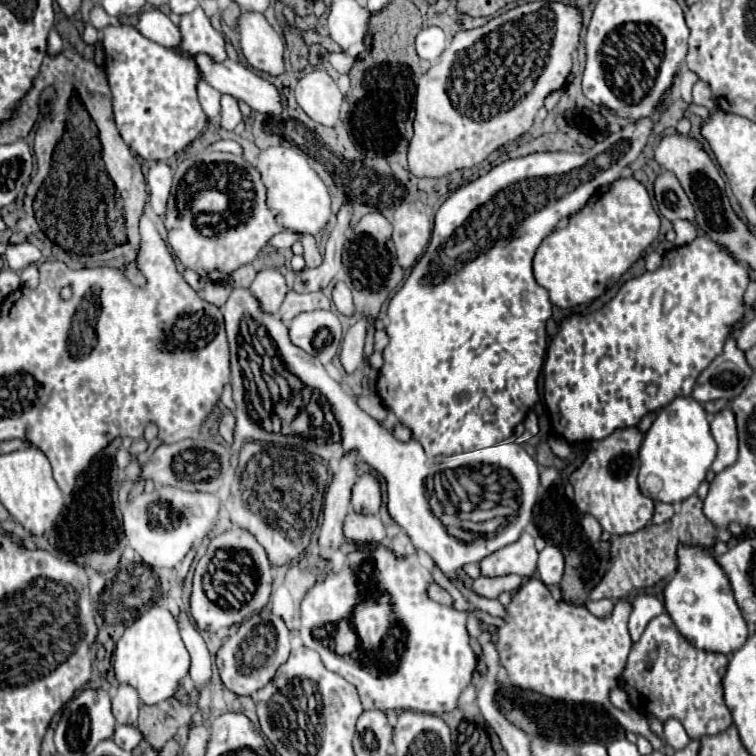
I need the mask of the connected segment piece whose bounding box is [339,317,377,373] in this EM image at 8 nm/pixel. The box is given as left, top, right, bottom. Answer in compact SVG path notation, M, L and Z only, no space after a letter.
M361 317L345 335L343 339L343 349L341 349L341 363L345 367L347 373L353 373L361 361L363 361L363 345L365 345L365 337L367 337L367 329L375 327L377 319L369 319L369 317Z

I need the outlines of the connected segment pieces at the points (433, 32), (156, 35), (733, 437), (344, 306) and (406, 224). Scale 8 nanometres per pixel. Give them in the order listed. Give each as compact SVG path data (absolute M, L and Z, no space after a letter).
M425 27L417 35L417 55L427 61L435 61L447 47L447 39L439 27Z
M145 9L139 15L139 23L135 25L145 37L151 41L163 45L163 47L177 47L181 41L177 25L171 23L171 19L161 9Z
M731 407L719 411L711 421L711 433L717 441L717 457L713 461L713 471L719 473L721 469L733 465L737 461L737 425Z
M337 283L333 289L333 303L343 315L353 313L353 301L351 301L351 291L345 283Z
M421 201L401 203L393 219L393 243L403 271L409 271L425 253L431 239L431 219Z

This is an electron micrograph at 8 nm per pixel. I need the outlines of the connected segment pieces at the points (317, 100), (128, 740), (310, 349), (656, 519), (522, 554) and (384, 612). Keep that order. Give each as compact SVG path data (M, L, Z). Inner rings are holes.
M321 69L309 71L295 87L299 107L317 123L333 127L339 119L343 93L337 83Z
M117 725L113 741L125 751L133 751L143 741L143 733L137 725Z
M333 311L301 313L289 323L289 339L309 355L327 365L341 343L341 323Z
M655 503L655 515L653 515L653 523L665 523L667 519L673 517L673 505L669 503Z
M523 533L519 541L485 557L485 561L479 563L479 567L481 575L487 577L497 577L507 573L529 577L537 569L537 549L533 537L529 533Z
M377 545L373 551L355 551L351 559L337 571L327 573L323 581L317 581L303 597L301 603L301 621L297 629L297 637L301 643L313 651L317 651L327 669L339 673L349 683L353 683L359 691L361 703L365 709L381 709L381 711L419 711L441 715L457 709L457 701L461 691L471 683L473 669L477 665L477 657L469 645L467 633L467 615L465 611L455 611L433 601L427 595L429 585L433 583L431 573L421 565L419 555L395 557L391 549L385 545ZM351 619L353 629L359 637L361 657L341 657L329 645L329 625L331 621ZM393 647L393 657L389 657L389 671L383 669L383 661L379 657L379 649Z

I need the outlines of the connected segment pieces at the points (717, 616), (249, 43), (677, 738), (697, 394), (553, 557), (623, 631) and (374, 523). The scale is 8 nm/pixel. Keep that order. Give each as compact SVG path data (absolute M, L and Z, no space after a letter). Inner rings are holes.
M683 543L677 547L677 571L663 587L663 603L679 633L699 649L731 655L749 635L729 579L709 547Z
M245 11L237 21L239 43L251 67L271 75L283 73L285 41L275 33L263 13Z
M667 721L665 723L665 731L663 731L663 741L669 745L669 747L673 747L675 751L679 751L679 749L685 749L687 745L689 745L689 735L685 733L685 729L683 729L683 725L679 723L679 721Z
M733 337L725 341L723 355L715 357L713 363L701 373L693 389L693 399L699 403L737 397L749 383L753 367L747 363L745 351L741 351Z
M547 545L539 553L539 579L545 585L557 585L563 577L563 555L557 547Z
M535 577L523 583L513 595L511 603L505 607L503 625L497 629L497 651L501 657L501 665L507 673L507 679L517 689L529 689L541 693L549 699L571 701L571 703L592 703L605 705L608 712L617 720L619 709L615 708L609 699L609 691L619 685L629 649L631 635L627 629L631 603L617 601L615 609L609 617L595 617L583 605L571 605L565 601L555 601L549 589Z
M349 511L345 517L345 537L351 543L379 543L385 537L385 527L377 515Z

